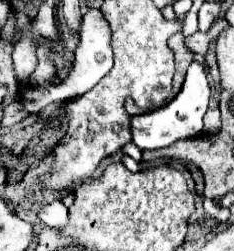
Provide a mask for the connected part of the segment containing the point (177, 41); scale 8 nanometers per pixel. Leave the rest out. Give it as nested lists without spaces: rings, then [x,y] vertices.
[[[177,33],[177,35],[173,35],[173,37],[169,39],[169,47],[171,47],[171,51],[173,51],[175,56],[175,74],[171,94],[172,97],[174,97],[183,85],[187,67],[189,67],[189,63],[193,61],[193,53],[185,47],[181,33]]]

